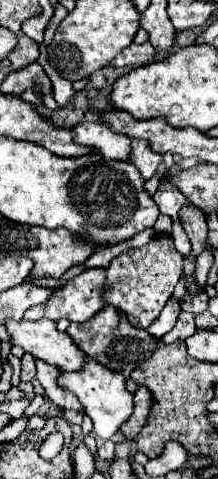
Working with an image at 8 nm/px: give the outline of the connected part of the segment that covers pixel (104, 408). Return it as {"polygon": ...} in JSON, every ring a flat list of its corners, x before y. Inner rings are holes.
{"polygon":[[86,360,78,372,60,372,58,386,66,388,66,392,74,392,82,402,86,414,94,422,94,434,102,440,112,438,118,428,132,414,132,394,126,390,124,376,120,372,112,372,94,360]]}

